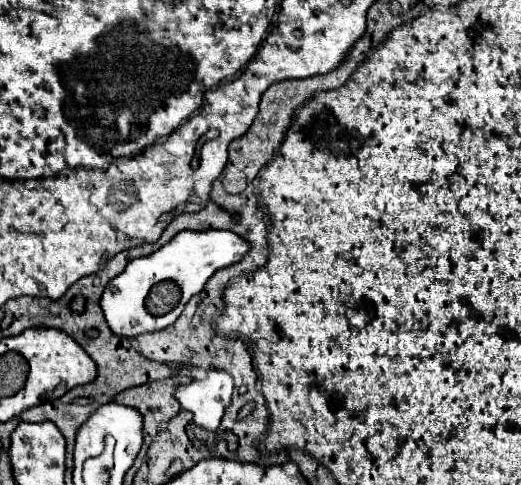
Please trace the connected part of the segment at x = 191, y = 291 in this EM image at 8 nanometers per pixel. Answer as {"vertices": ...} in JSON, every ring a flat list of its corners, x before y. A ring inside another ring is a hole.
{"vertices":[[215,229,181,231,169,243,159,247,155,253,151,253,147,257,131,259,127,263,125,271,109,281,109,285,105,287,103,297,101,297,101,309,105,313,107,325,111,327,111,331,115,335,121,335,121,337,137,337,141,333,159,331,159,329,169,327,181,315,185,303,193,295,201,293,207,279,217,269,223,269,227,265,241,261,241,257,247,251,249,251,247,241,243,241,239,235,235,235,231,231,215,231],[159,281,173,281,181,289,181,299,173,311,169,311,167,315,161,315,161,317,155,317,155,315,147,313,145,299,149,295,149,289]]}

